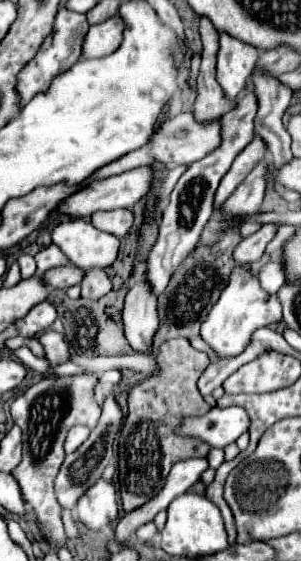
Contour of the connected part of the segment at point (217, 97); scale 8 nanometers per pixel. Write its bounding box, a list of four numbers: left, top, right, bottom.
[193,18,235,122]

